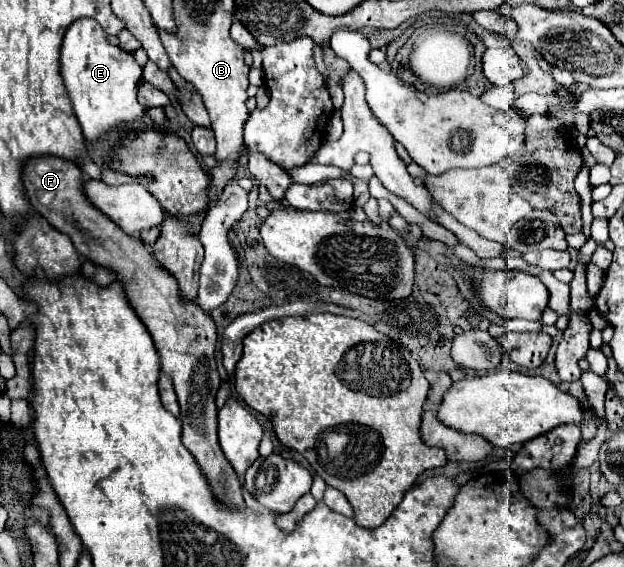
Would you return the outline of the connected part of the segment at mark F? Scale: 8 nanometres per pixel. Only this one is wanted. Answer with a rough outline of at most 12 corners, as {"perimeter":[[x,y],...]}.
{"perimeter":[[25,165],[33,209],[117,275],[173,379],[183,445],[243,505],[217,441],[217,329],[141,239],[87,199],[79,165]]}

